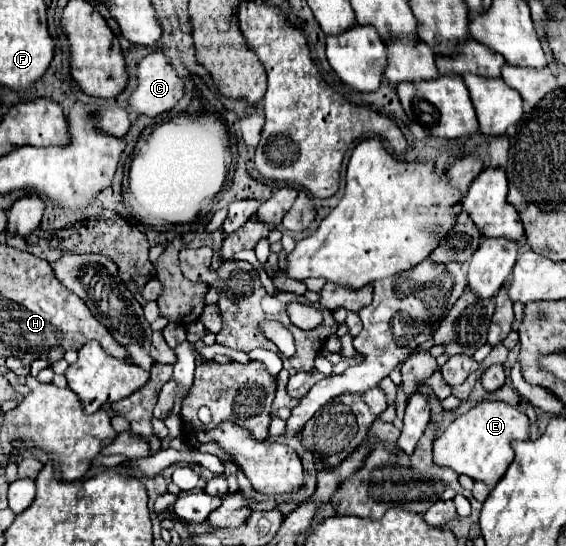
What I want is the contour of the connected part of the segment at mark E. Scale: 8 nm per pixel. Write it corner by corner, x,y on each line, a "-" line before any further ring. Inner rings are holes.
483,400
445,428
433,444
433,460
439,466
447,466
457,474
467,474
469,478
481,480
493,488
513,460
511,442
525,438
529,438
529,420
521,410
507,402

